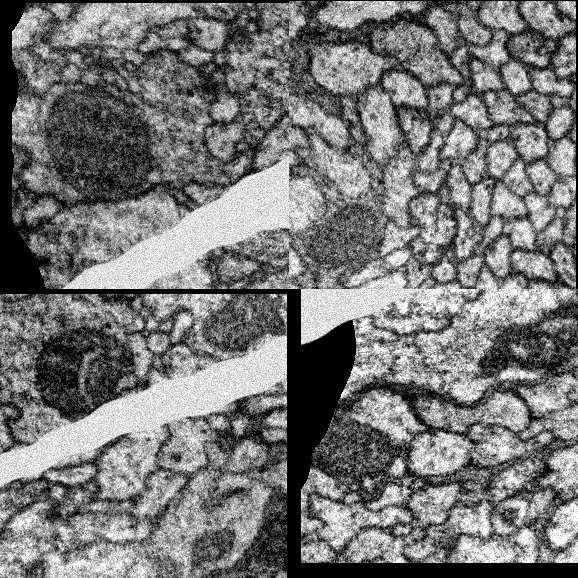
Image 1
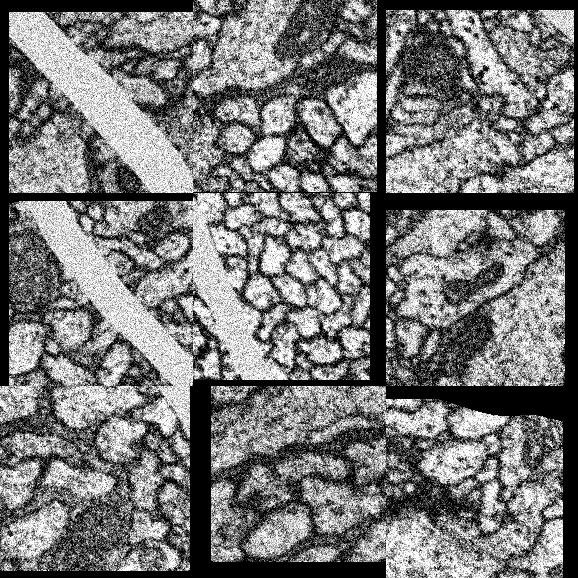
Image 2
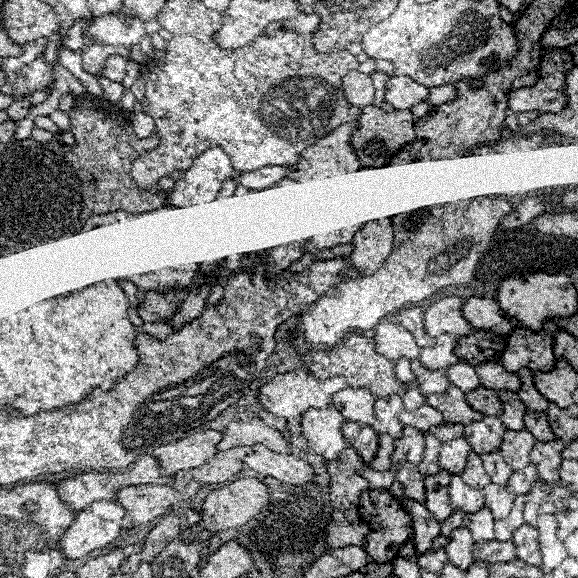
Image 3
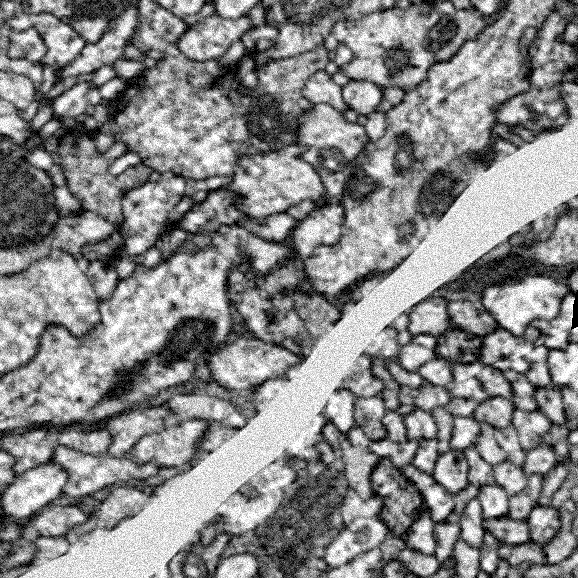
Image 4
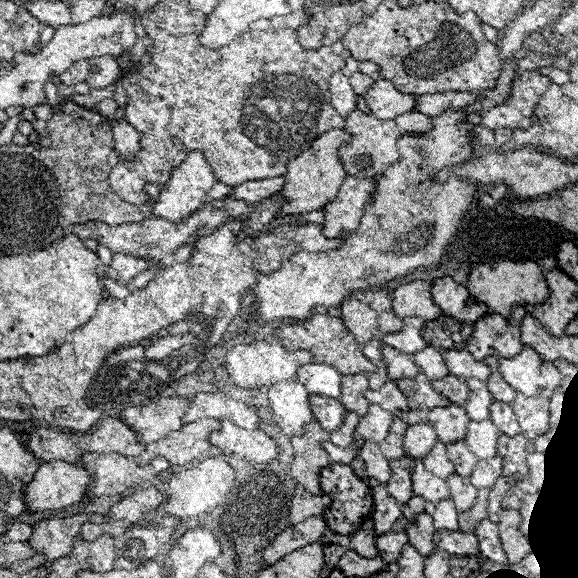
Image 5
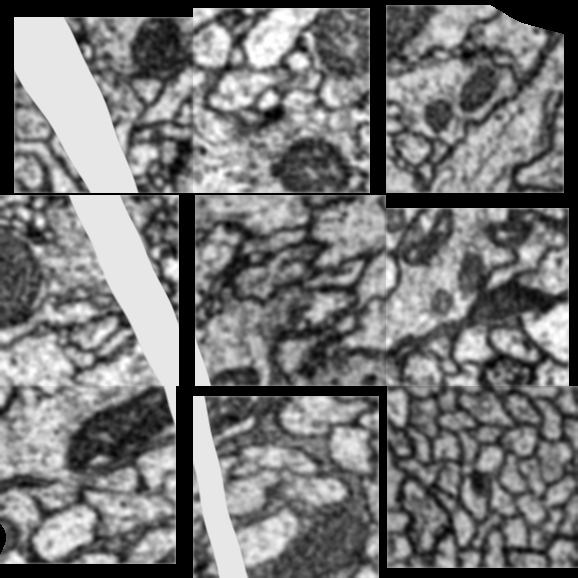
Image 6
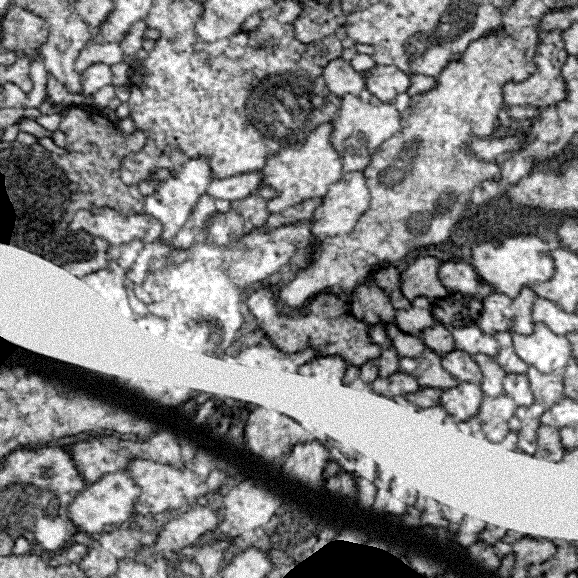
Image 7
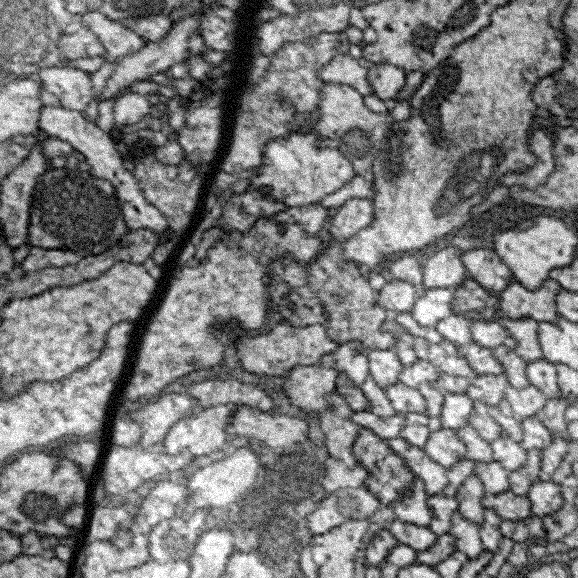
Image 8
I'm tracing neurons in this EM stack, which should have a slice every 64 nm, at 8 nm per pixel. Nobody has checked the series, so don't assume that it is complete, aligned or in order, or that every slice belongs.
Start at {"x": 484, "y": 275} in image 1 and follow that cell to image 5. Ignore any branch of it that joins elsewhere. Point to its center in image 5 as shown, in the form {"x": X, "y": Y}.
{"x": 411, "y": 573}

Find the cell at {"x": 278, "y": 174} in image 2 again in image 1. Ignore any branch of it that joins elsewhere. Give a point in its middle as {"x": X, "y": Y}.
{"x": 516, "y": 78}

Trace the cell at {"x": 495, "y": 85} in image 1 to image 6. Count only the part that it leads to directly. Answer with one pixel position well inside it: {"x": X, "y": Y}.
{"x": 471, "y": 386}

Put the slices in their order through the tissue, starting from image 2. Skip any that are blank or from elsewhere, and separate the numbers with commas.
2, 8, 4, 6, 7, 3, 5, 1

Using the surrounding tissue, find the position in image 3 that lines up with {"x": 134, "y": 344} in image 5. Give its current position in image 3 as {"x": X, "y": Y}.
{"x": 173, "y": 386}

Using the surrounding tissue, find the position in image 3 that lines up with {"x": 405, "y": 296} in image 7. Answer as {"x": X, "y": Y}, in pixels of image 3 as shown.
{"x": 426, "y": 332}

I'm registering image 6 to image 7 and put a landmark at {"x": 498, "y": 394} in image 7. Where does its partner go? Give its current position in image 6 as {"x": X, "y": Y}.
{"x": 557, "y": 439}

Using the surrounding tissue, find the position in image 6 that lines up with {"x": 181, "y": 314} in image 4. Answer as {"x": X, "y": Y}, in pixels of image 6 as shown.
{"x": 222, "y": 374}

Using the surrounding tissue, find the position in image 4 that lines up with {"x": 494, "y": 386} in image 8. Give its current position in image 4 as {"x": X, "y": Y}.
{"x": 500, "y": 409}

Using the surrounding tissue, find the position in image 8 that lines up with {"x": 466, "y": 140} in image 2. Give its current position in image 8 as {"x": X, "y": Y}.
{"x": 110, "y": 286}

